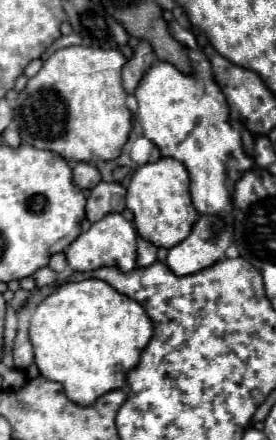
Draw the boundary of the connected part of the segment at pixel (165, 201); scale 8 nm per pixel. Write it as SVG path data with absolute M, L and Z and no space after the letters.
M159 158L157 162L139 166L127 188L125 204L135 216L133 222L139 236L167 250L179 244L181 240L185 240L195 220L199 218L189 196L189 174L181 162L171 160L171 158Z

